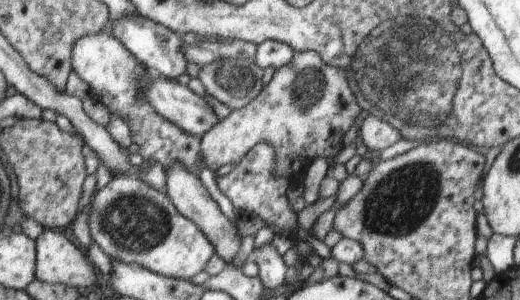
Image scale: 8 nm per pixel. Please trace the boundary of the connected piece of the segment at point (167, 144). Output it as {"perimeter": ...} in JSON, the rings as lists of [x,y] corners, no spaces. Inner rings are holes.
{"perimeter":[[[109,32],[95,35],[86,35],[79,38],[74,43],[70,53],[71,71],[88,87],[88,96],[97,100],[109,111],[112,118],[121,119],[128,127],[131,133],[131,149],[135,156],[142,161],[142,165],[148,168],[152,163],[159,164],[163,171],[167,171],[172,165],[180,163],[187,173],[197,176],[201,168],[202,160],[199,156],[199,137],[192,137],[181,131],[173,123],[163,119],[161,115],[154,111],[154,108],[139,94],[139,78],[144,67],[137,62],[133,55],[114,38]],[[136,96],[143,98],[143,102],[137,104]]]}

